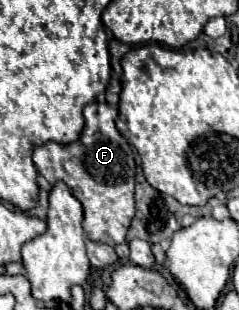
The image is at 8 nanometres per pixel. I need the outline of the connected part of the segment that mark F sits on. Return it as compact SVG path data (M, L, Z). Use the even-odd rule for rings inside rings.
M94 102L84 108L84 130L78 140L70 144L46 142L32 150L36 170L52 184L56 180L66 182L72 196L76 196L84 208L82 228L88 240L104 242L110 246L126 242L126 230L134 212L134 152L124 136L114 126L116 108L110 104Z

